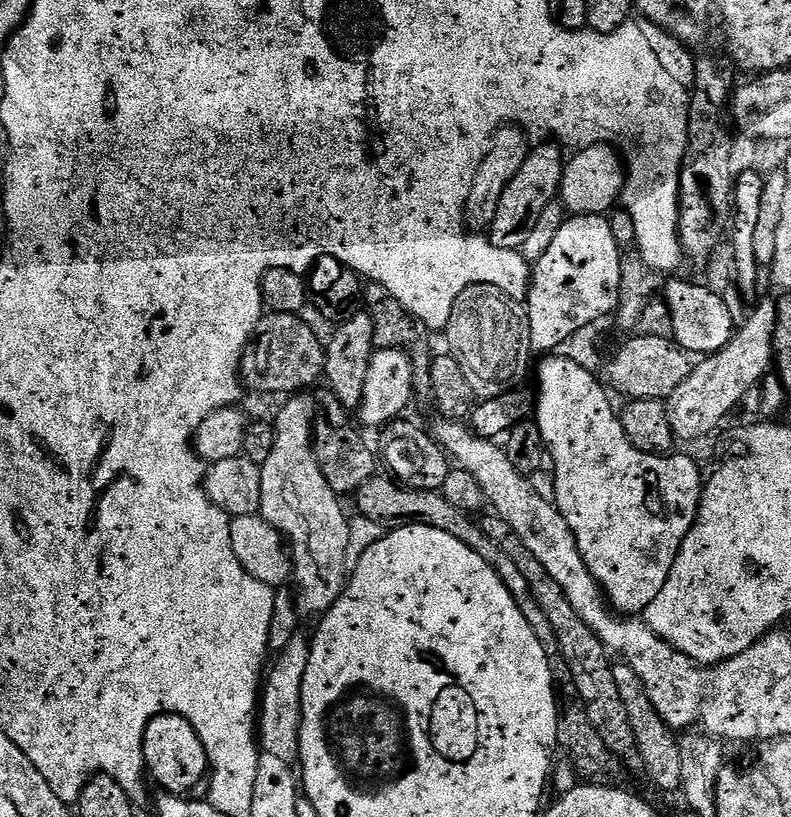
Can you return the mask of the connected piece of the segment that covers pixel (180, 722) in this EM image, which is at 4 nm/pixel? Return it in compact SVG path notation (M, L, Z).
M165 712L162 716L156 716L150 722L150 726L144 735L144 763L150 776L153 776L169 793L188 794L192 787L200 779L207 777L210 772L208 754L204 749L204 743L200 741L200 735L196 732L196 725L179 712Z

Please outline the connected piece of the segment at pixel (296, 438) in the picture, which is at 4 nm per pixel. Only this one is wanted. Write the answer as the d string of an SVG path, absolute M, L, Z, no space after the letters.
M292 394L283 402L285 404L276 416L276 441L273 442L268 457L262 460L262 502L259 515L263 516L271 527L280 529L290 541L290 552L294 557L294 584L300 587L299 611L303 612L305 608L320 608L326 613L338 602L340 596L345 595L350 579L347 558L350 545L350 516L344 513L344 508L340 505L341 497L327 481L314 442L312 446L312 423L316 424L318 420L315 399L308 394Z

